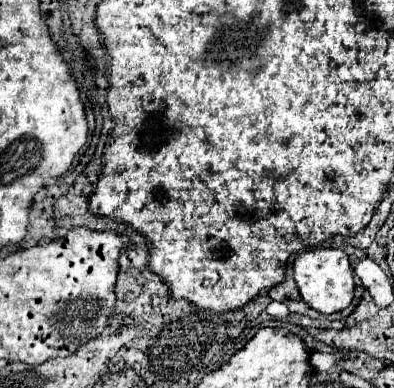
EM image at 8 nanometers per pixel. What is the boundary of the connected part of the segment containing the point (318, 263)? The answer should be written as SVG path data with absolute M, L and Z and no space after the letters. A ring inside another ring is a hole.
M315 248L301 252L293 262L293 274L303 300L321 314L341 312L353 300L353 292L355 292L353 268L349 264L349 256L339 248Z

